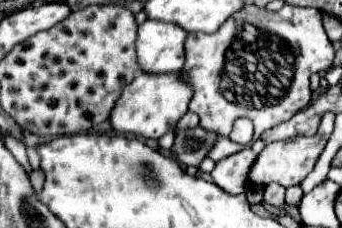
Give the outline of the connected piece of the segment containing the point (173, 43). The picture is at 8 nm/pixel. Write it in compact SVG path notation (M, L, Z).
M146 19L138 27L136 57L144 73L164 75L180 71L184 65L186 31L170 23L156 23Z

